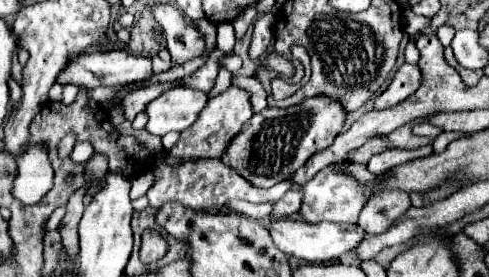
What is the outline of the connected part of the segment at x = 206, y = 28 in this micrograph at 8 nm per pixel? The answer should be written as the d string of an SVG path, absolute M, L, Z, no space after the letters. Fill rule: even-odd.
M203 19L203 21L197 21L195 27L207 37L207 49L211 49L215 45L215 25L211 25L207 19Z

